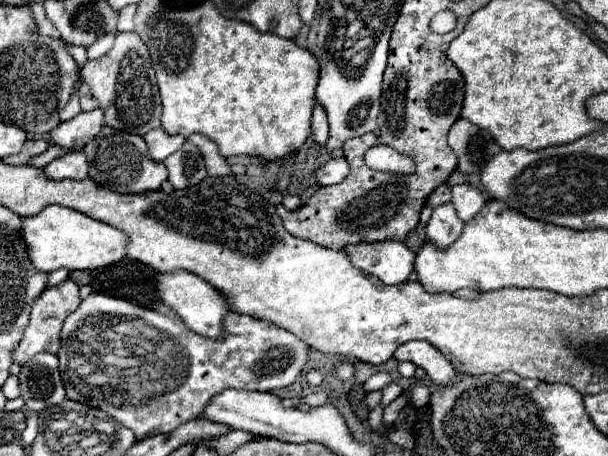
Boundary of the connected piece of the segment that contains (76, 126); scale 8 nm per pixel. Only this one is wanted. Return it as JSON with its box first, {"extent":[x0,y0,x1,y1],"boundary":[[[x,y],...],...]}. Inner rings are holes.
{"extent":[49,110,103,150],"boundary":[[[97,110],[91,112],[81,112],[77,118],[71,118],[67,122],[61,122],[55,130],[49,132],[51,142],[65,148],[65,150],[73,150],[73,148],[81,148],[83,144],[87,144],[89,140],[93,140],[93,136],[97,136],[97,132],[103,126],[103,116]]]}

